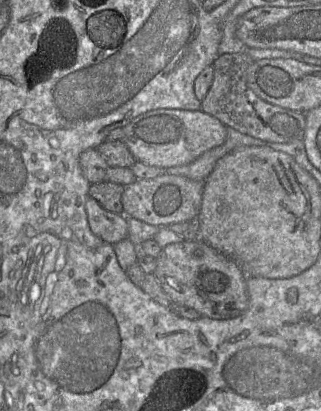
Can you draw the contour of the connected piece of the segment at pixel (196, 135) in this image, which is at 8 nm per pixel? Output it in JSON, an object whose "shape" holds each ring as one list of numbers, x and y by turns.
{"shape":[[156,109,146,112,124,127,123,142,137,162,167,169,187,165,204,152,222,145,227,127,202,110]]}

